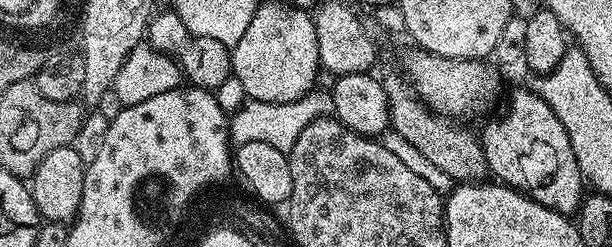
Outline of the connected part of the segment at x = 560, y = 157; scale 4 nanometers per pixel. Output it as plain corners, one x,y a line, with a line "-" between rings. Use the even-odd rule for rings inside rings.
530,88
513,90
507,110
493,118
478,139
485,153
487,172
498,184
516,189
558,213
578,214
585,196
585,182
573,155
573,145
553,109

